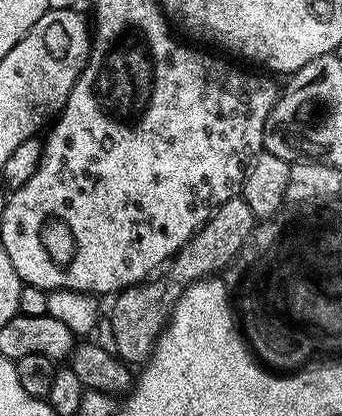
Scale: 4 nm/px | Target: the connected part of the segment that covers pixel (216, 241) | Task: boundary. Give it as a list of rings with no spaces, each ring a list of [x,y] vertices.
[[[243,197],[221,203],[197,231],[195,237],[163,268],[162,273],[119,292],[111,300],[113,303],[110,318],[117,345],[116,355],[128,365],[143,364],[155,349],[157,339],[168,326],[168,318],[185,289],[191,283],[215,276],[223,267],[235,264],[246,237],[250,237],[257,222],[256,215],[250,213],[250,205],[246,205]]]

